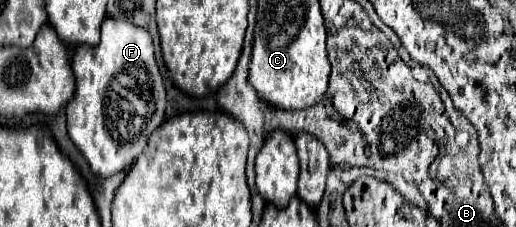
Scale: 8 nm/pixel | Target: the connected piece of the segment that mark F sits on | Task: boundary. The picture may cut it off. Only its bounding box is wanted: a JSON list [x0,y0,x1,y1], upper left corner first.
[66,18,166,178]

